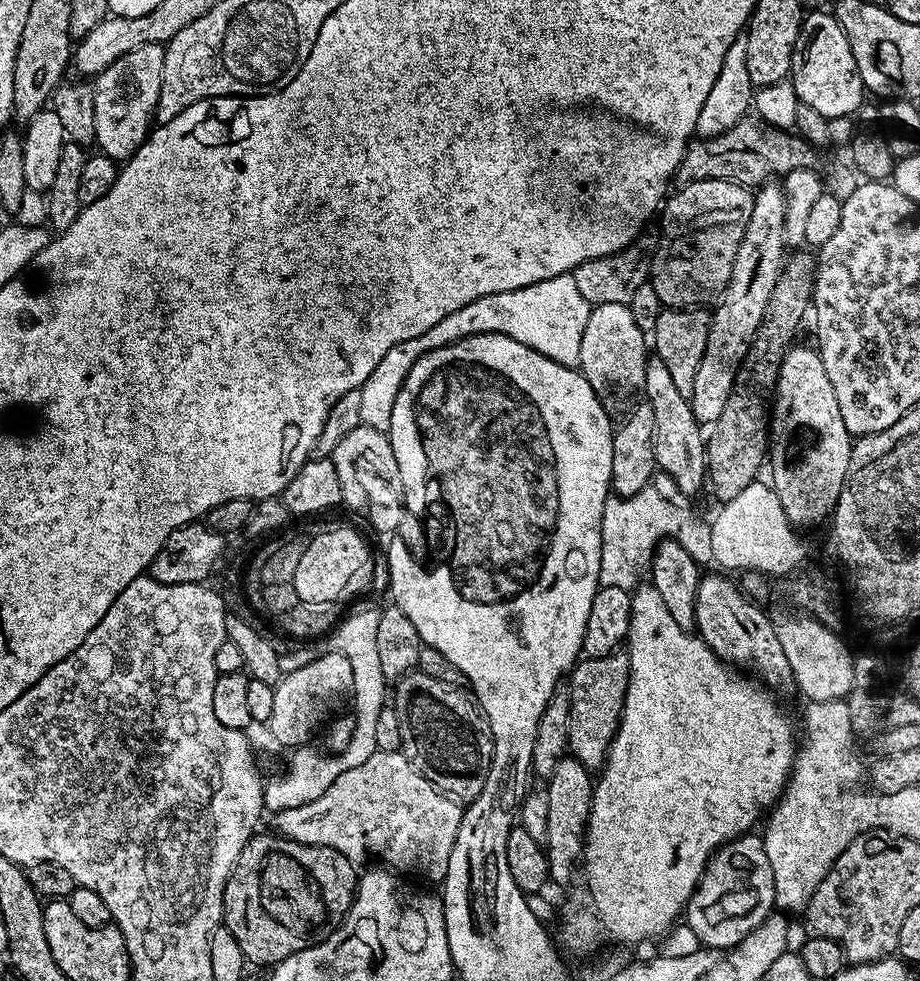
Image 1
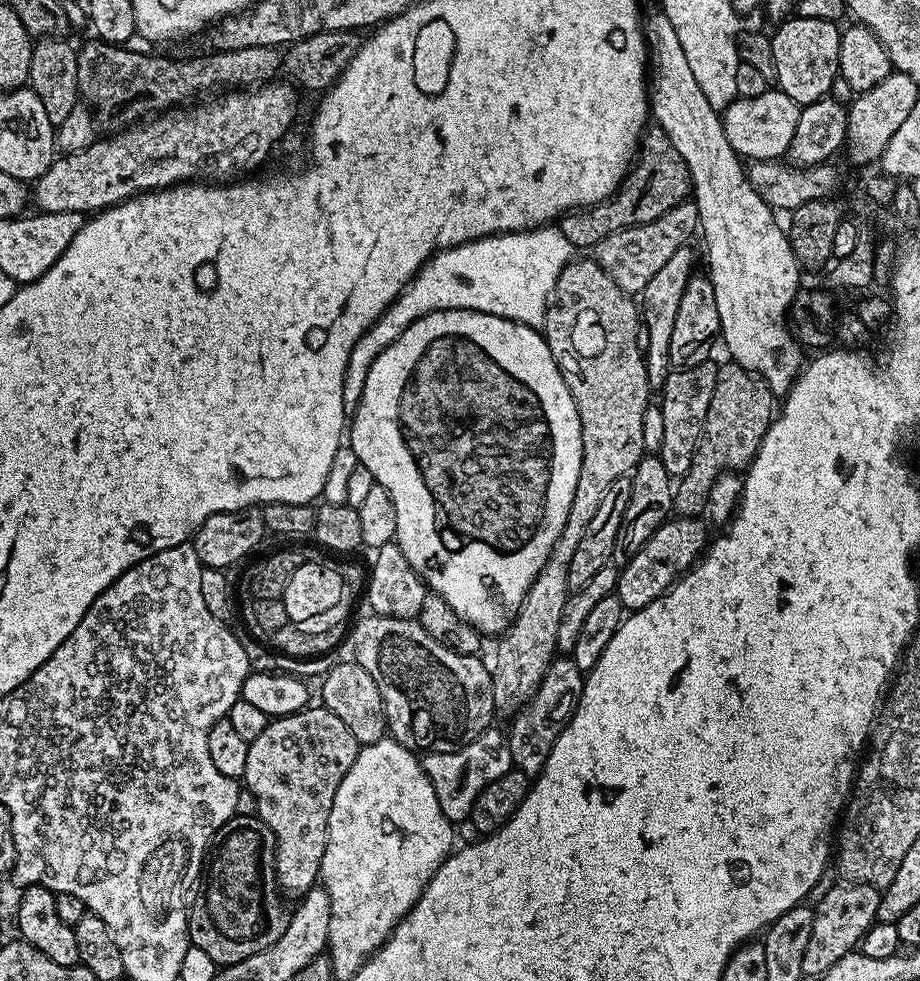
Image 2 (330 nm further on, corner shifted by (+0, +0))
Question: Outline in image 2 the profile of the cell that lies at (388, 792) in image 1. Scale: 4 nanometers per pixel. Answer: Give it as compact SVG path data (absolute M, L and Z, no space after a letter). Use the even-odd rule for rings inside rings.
M489 726L474 742L453 752L430 752L423 757L424 772L430 778L442 806L442 814L453 822L467 821L472 815L474 798L482 794L490 782L502 778L502 774L513 771L512 755L507 735L496 726Z

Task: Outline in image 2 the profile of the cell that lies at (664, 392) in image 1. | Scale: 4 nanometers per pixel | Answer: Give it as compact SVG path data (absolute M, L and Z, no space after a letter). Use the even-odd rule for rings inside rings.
M688 246L679 248L674 258L670 258L670 262L666 262L666 266L662 266L662 270L658 270L658 274L650 278L650 282L646 282L642 293L642 299L644 299L644 304L642 300L642 323L646 326L646 334L650 334L650 346L646 346L642 351L648 375L648 386L652 390L663 389L664 380L670 371L668 355L670 354L670 337L674 335L674 318L678 314L678 302L682 302L682 294L694 275L692 267L696 264L690 249L691 247Z

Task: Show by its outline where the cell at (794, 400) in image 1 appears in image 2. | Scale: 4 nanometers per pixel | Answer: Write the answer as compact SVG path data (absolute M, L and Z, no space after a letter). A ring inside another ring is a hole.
M656 10L652 17L647 17L644 38L648 42L650 57L650 116L655 127L662 129L666 138L670 138L674 150L682 154L682 162L686 162L690 170L692 196L700 215L699 231L702 236L704 232L704 248L708 251L706 275L712 281L714 298L718 302L720 336L735 363L763 378L773 397L783 398L802 371L802 348L794 339L788 321L794 298L802 287L802 265L794 254L789 233L785 229L783 232L776 221L777 213L760 197L758 190L750 186L742 157L726 138L721 113L706 102L706 94L702 94L698 87L674 26L670 26L670 18L666 18L663 10Z

